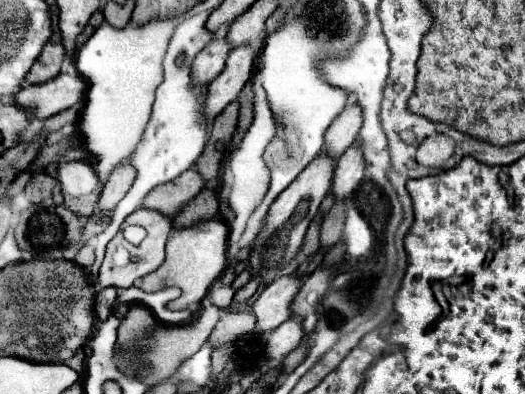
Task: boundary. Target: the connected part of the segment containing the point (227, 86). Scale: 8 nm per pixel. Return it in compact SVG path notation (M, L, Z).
M241 44L229 52L225 70L209 84L209 120L213 120L229 102L237 100L237 94L251 76L253 62L253 44Z

